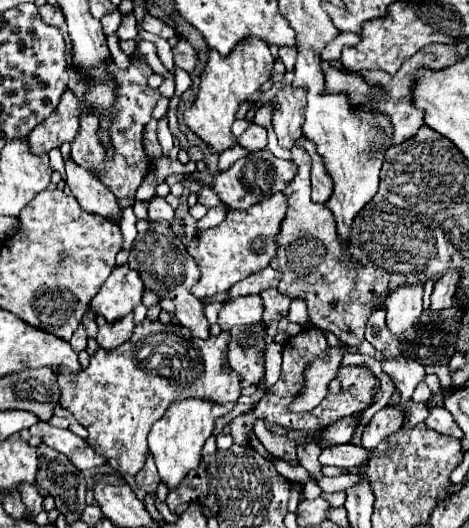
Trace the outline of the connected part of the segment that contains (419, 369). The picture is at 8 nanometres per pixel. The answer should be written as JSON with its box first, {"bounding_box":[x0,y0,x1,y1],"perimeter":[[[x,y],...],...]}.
{"bounding_box":[381,356,425,405],"perimeter":[[[399,356],[395,360],[386,360],[381,367],[399,390],[401,405],[411,399],[415,386],[425,378],[425,368],[411,358]]]}

